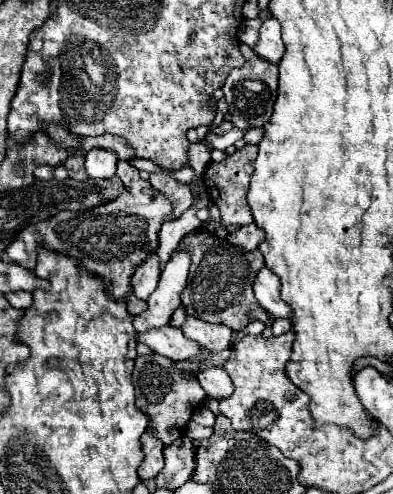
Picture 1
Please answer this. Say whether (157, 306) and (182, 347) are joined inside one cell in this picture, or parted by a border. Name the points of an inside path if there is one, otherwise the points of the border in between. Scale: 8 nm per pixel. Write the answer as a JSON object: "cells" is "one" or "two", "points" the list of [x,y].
{"cells":"two","points":[[137,334],[143,334],[148,330],[160,329],[164,326],[169,325]]}

